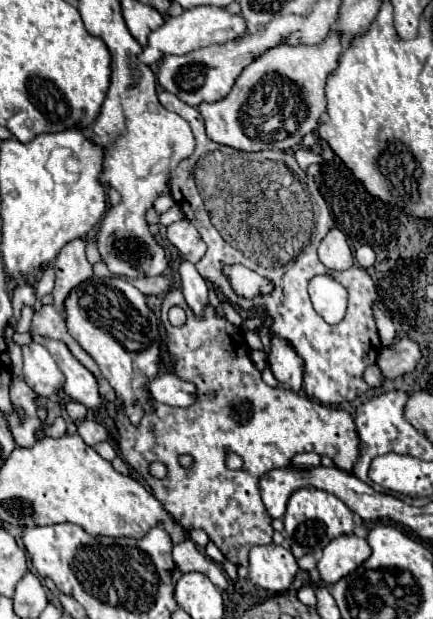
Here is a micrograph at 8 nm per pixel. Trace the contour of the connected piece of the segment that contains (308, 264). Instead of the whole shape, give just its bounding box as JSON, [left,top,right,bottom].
[159,91,381,405]

